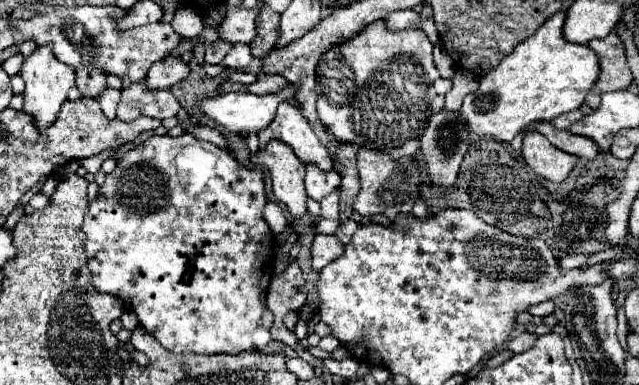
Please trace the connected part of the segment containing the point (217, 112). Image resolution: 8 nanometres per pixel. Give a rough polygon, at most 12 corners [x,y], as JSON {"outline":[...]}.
{"outline":[[288,85],[270,97],[226,93],[196,107],[232,133],[262,131],[276,107],[294,97]]}

